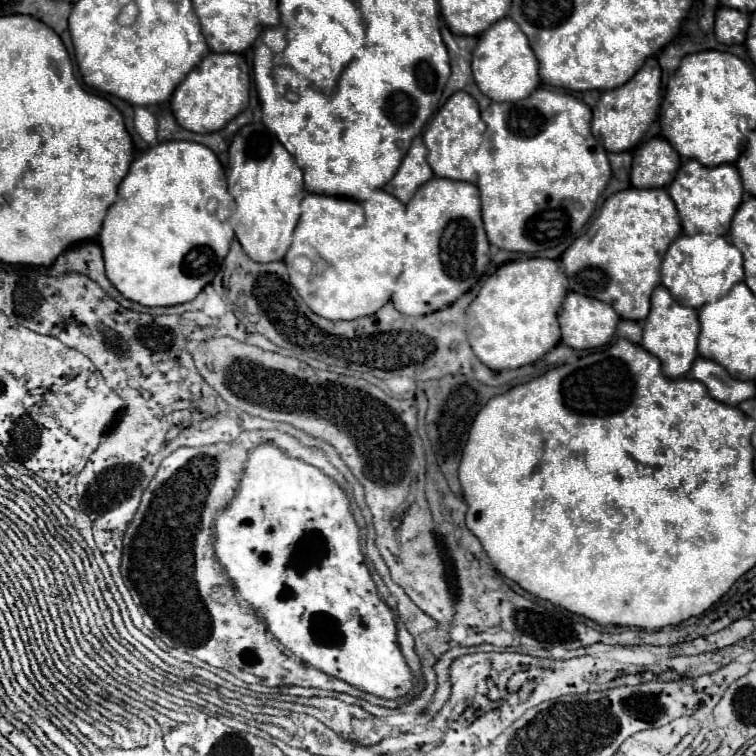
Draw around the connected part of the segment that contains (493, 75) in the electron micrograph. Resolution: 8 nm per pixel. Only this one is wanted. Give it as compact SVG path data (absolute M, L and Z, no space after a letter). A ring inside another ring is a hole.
M504 17L496 21L488 31L480 35L478 47L472 53L472 73L474 79L484 95L492 101L520 101L526 99L540 83L538 77L538 63L532 55L528 45L528 37L520 31L520 27L510 19Z

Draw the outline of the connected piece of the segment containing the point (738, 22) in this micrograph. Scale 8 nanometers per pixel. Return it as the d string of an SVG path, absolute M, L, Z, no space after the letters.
M720 7L716 13L716 39L726 45L736 45L744 43L748 31L748 15L730 9L730 7Z

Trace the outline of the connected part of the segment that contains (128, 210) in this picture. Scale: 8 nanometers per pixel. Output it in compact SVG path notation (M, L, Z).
M164 141L158 143L156 147L150 147L148 151L142 152L130 165L128 175L124 177L124 181L118 187L118 201L108 209L108 215L102 223L102 231L98 235L98 243L102 247L102 257L106 263L106 275L110 279L110 283L130 301L140 303L144 307L170 307L170 305L180 305L186 301L192 301L218 273L222 261L228 255L230 243L236 240L236 231L234 231L234 221L232 217L236 213L236 201L231 197L228 191L228 169L230 169L230 153L228 153L228 164L224 165L218 161L218 157L214 155L212 149L208 149L206 145L194 143L194 141Z

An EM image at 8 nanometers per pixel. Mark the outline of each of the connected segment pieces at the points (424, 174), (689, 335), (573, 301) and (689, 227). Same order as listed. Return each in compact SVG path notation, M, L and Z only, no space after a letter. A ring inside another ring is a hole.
M416 137L404 155L398 173L386 183L384 191L398 197L402 203L408 203L414 191L434 177L428 161L426 161L426 147L422 137Z
M658 285L652 293L650 315L646 317L646 323L644 323L642 347L660 359L664 377L678 379L690 371L690 367L698 355L698 351L696 351L698 333L700 333L700 323L698 323L696 309L676 303L672 299L672 295L668 293L668 289L664 285Z
M570 291L560 307L558 321L564 345L572 349L594 349L612 339L620 317L610 305Z
M690 159L686 161L680 171L676 173L676 179L668 187L670 197L676 203L682 229L686 235L696 233L714 233L714 235L726 235L730 229L732 215L736 213L738 205L742 203L742 179L734 165L718 165L718 167L704 167L698 161Z

